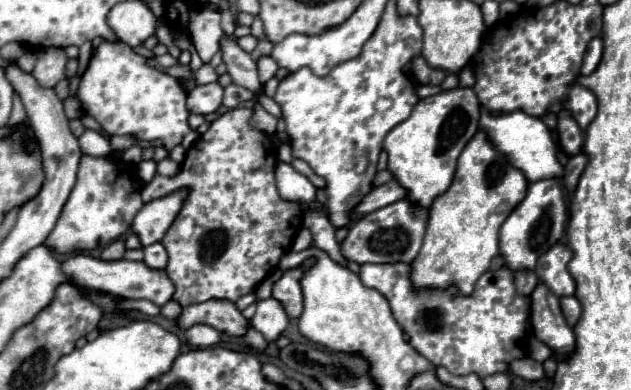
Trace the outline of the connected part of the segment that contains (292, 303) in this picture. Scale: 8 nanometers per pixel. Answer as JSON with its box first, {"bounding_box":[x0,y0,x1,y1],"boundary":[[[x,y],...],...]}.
{"bounding_box":[272,259,312,319],"boundary":[[[308,259],[308,263],[304,263],[304,267],[300,267],[300,269],[286,271],[286,273],[282,275],[282,279],[274,283],[272,297],[274,297],[274,299],[278,299],[278,301],[284,305],[284,309],[286,309],[288,317],[292,317],[292,319],[296,319],[296,317],[300,317],[300,315],[302,315],[302,309],[304,309],[304,307],[302,307],[300,275],[302,275],[302,273],[304,273],[304,269],[306,269],[306,267],[310,267],[310,265],[312,265],[312,259]]]}

